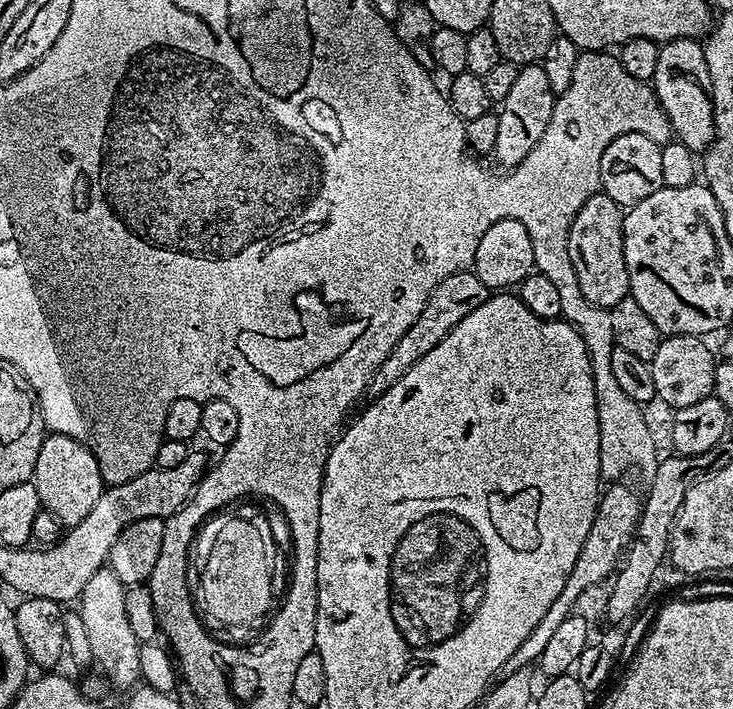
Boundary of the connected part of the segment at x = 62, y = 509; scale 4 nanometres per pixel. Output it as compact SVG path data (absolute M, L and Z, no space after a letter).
M49 433L39 448L32 483L41 507L51 513L63 527L69 528L85 520L97 505L104 489L97 459L84 444L68 435Z

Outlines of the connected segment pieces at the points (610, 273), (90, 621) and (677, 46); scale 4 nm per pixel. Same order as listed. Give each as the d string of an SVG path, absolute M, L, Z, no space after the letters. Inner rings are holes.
M601 190L586 198L570 226L570 262L574 262L574 274L578 274L578 286L582 286L586 302L596 308L611 310L630 296L624 257L624 214L625 209Z
M105 566L86 582L86 590L82 590L78 601L78 611L82 623L86 625L92 654L102 671L108 675L108 680L116 688L131 690L137 687L141 679L139 666L139 652L141 643L136 640L130 620L126 614L126 585L118 579L111 568Z
M695 36L663 41L650 87L669 118L675 139L692 152L707 152L716 138L716 115L712 105L712 79L705 45Z

